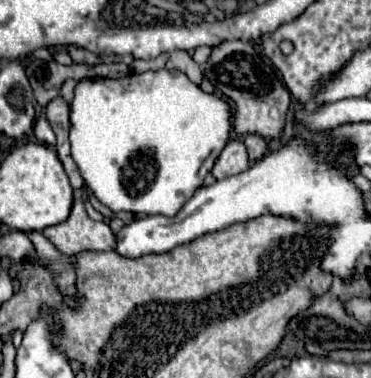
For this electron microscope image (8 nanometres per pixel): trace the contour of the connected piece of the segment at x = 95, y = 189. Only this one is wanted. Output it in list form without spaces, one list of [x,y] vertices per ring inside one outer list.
[[[159,69],[127,75],[123,79],[83,79],[75,87],[75,99],[71,103],[73,159],[87,189],[115,213],[131,211],[141,215],[173,217],[173,213],[177,213],[181,205],[185,205],[185,201],[189,201],[189,197],[203,186],[207,173],[212,170],[229,139],[229,131],[229,103],[219,95],[203,93],[201,87],[193,85],[185,77],[185,73],[177,71]]]

